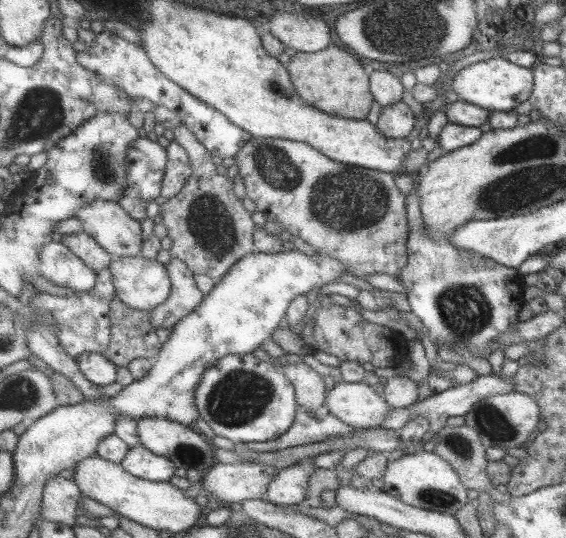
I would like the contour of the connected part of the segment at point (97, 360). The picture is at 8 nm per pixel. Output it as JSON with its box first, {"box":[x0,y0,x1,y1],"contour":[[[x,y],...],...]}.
{"box":[77,353,119,386],"contour":[[[83,353],[77,362],[84,375],[97,386],[112,385],[119,376],[119,367],[105,354]]]}

